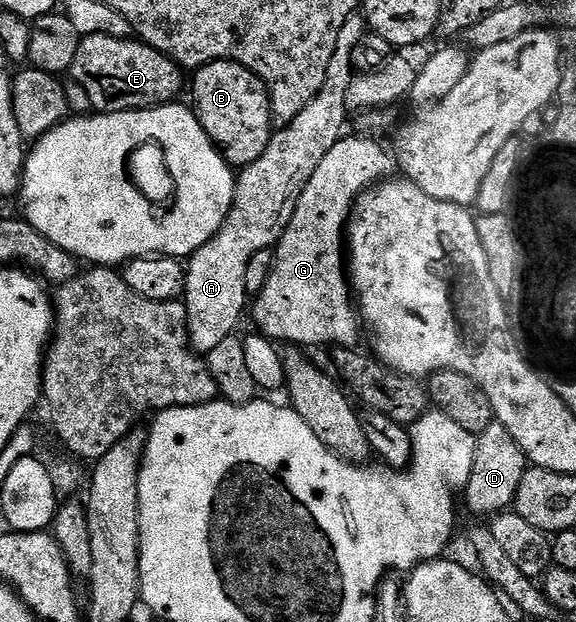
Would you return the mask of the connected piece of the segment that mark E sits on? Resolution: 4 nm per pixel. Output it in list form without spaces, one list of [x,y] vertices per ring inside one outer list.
[[[108,35],[83,37],[80,51],[76,51],[72,81],[84,87],[93,108],[100,113],[119,113],[129,109],[153,109],[155,105],[169,105],[179,100],[178,92],[183,92],[183,70],[178,62],[153,49],[141,39],[116,39]]]

